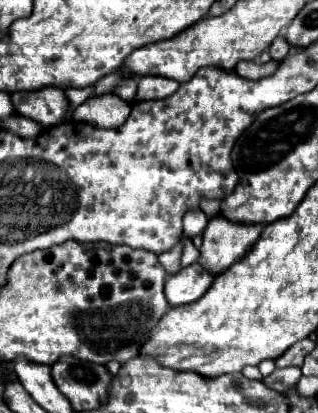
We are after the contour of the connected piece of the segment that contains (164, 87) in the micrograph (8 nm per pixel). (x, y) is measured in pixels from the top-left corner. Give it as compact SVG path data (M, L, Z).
M143 76L139 80L139 90L137 90L137 100L161 100L165 96L171 96L179 84L175 80L163 78L163 76Z

